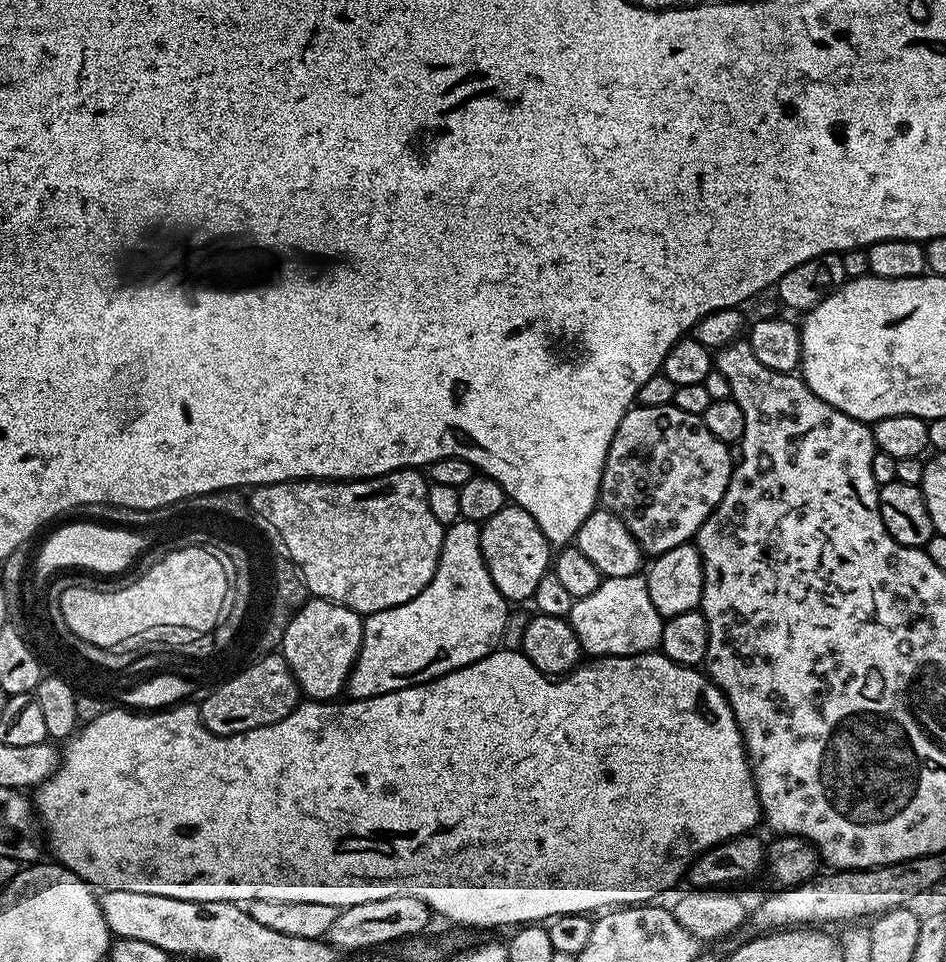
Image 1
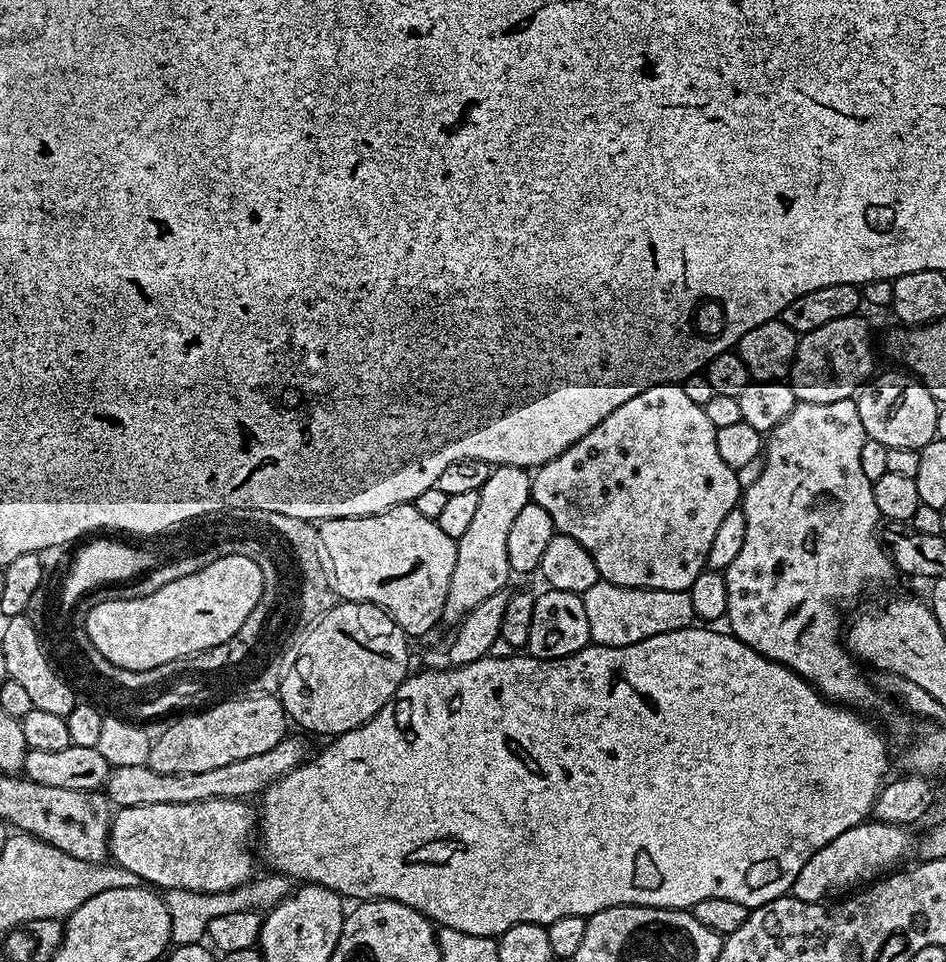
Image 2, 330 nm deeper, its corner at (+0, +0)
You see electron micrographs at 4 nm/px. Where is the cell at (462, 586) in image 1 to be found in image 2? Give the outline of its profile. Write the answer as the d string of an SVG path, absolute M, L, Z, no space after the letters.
M505 464L493 467L490 478L478 492L478 507L466 534L456 541L456 561L454 574L450 578L450 590L446 594L446 606L442 617L443 623L449 626L459 624L470 610L498 590L508 588L508 576L512 572L506 558L506 541L510 535L510 526L515 516L532 500L532 476L529 469Z

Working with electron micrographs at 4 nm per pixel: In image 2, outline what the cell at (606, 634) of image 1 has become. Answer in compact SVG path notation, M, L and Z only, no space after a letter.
M600 579L582 595L586 606L586 622L590 622L591 643L602 646L630 646L634 642L654 638L654 634L691 628L696 620L694 602L690 602L688 592L627 588Z

